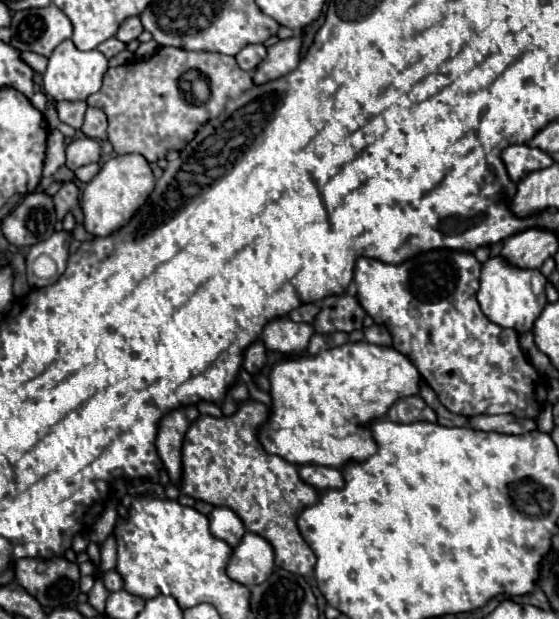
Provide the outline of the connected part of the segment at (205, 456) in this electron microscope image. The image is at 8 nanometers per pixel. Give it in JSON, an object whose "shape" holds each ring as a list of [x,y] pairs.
{"shape":[[[256,400],[240,402],[232,416],[198,416],[184,436],[182,480],[178,488],[196,500],[234,510],[248,532],[254,532],[272,544],[276,566],[294,574],[308,574],[316,564],[316,556],[300,536],[296,518],[302,510],[318,502],[318,494],[300,480],[294,464],[280,456],[272,456],[262,448],[256,430],[266,418],[268,408]]]}

